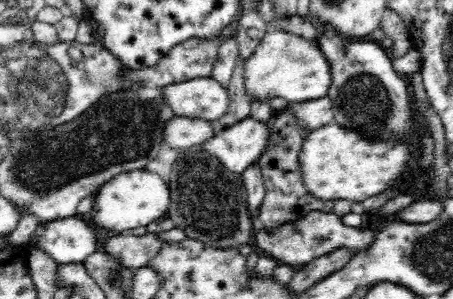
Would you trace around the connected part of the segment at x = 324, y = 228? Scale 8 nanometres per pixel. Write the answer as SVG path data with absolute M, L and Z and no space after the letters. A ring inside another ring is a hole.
M310 211L295 221L285 222L269 231L264 226L255 225L252 242L259 253L272 256L279 263L288 263L300 268L313 258L341 246L350 247L356 252L363 251L369 247L376 233L362 226L359 228L346 226L342 222L342 216L334 212Z

